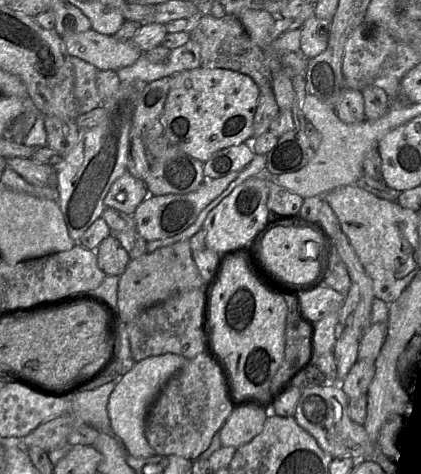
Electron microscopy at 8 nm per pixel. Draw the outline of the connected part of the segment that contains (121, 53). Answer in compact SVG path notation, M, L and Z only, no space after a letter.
M92 28L61 38L70 56L78 57L99 70L120 70L134 64L142 55L133 41L122 41Z

